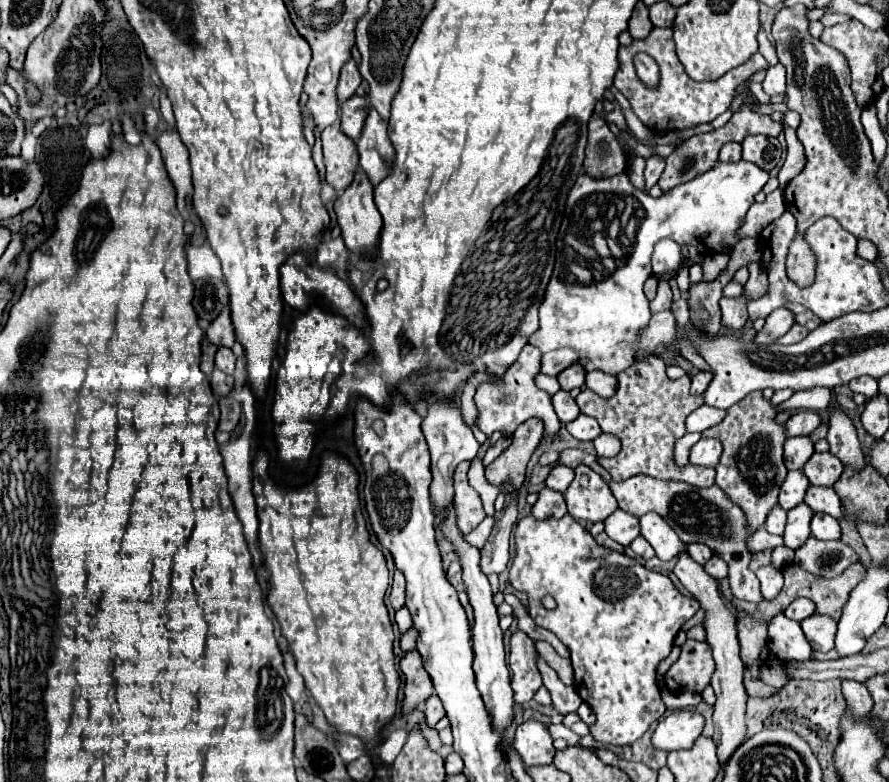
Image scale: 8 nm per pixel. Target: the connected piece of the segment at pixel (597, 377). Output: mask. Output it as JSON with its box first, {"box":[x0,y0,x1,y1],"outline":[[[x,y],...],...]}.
{"box":[585,370,617,398],"outline":[[[593,370],[593,372],[587,372],[587,380],[585,380],[587,388],[593,390],[595,394],[603,396],[603,398],[611,398],[617,390],[617,378],[611,376],[611,374],[605,374],[601,370]]]}

